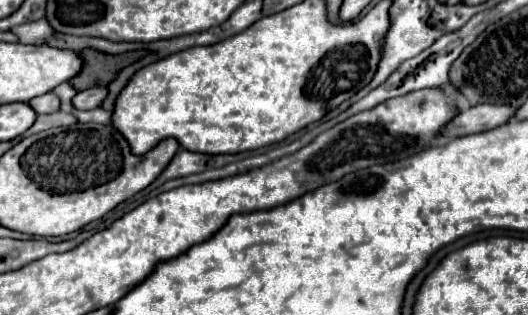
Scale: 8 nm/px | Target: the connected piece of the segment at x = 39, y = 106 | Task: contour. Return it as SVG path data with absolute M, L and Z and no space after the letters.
M46 93L46 95L34 97L30 105L32 109L36 109L36 113L54 113L60 109L60 97L54 93Z

